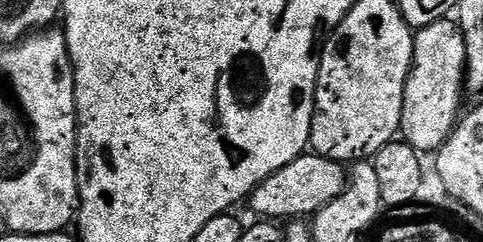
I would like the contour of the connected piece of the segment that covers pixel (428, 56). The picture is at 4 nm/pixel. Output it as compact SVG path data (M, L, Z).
M447 18L417 29L414 34L414 61L404 90L401 139L420 154L437 153L453 134L460 119L465 83L464 38L457 23Z

